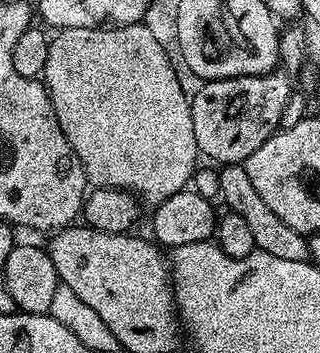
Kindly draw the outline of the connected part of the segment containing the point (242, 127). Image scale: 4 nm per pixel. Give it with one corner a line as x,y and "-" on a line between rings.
274,69
267,75
211,79
200,86
191,95
191,125
195,125
198,152
204,158
206,155
214,159
217,165
244,164
245,159
281,127
283,109
295,90
281,69

